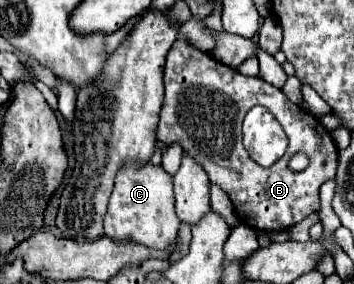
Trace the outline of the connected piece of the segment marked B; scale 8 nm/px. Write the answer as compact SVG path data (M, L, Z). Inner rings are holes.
M177 37L167 55L165 101L159 113L157 141L165 145L179 143L205 169L209 181L229 195L239 219L265 233L289 229L319 211L319 187L333 179L337 171L335 141L315 115L291 103L281 89L261 77L245 77L237 69L225 67L225 63L199 51L185 37ZM255 105L269 109L289 139L285 155L271 167L257 165L241 143L243 117ZM299 151L311 157L311 165L301 173L293 173L287 163Z

